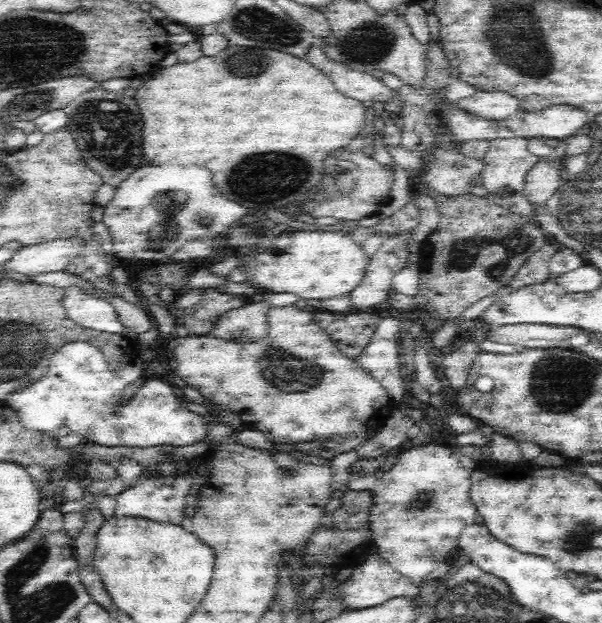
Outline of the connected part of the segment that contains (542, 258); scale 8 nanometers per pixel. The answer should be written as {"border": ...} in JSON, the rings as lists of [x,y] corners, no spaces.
{"border":[[[549,240],[547,244],[529,256],[525,264],[513,275],[508,286],[513,290],[519,290],[532,284],[553,280],[548,271],[548,264],[553,254],[555,254],[555,243]]]}

